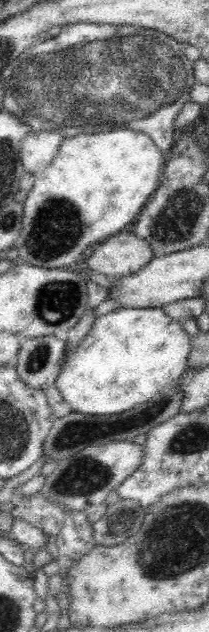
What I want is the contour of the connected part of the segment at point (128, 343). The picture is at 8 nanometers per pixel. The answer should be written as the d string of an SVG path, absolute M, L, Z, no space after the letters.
M119 307L95 319L89 332L76 346L57 375L55 385L64 401L81 414L115 414L151 400L158 392L175 383L188 366L191 339L180 322L164 313L162 307Z

